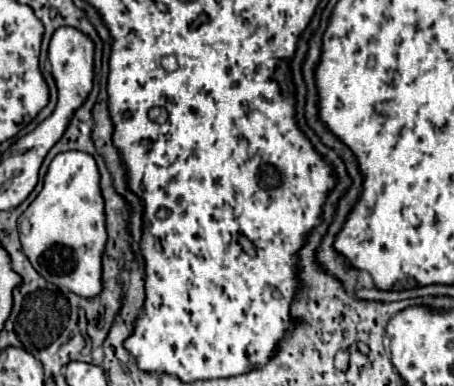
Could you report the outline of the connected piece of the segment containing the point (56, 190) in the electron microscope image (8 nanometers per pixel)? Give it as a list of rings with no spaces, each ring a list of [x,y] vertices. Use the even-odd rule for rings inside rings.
[[[82,151],[58,153],[48,167],[44,187],[40,195],[30,203],[24,215],[18,219],[22,251],[34,265],[34,269],[50,283],[66,287],[80,297],[98,297],[102,291],[102,257],[106,251],[108,231],[104,225],[104,199],[100,191],[100,171],[92,155]]]

